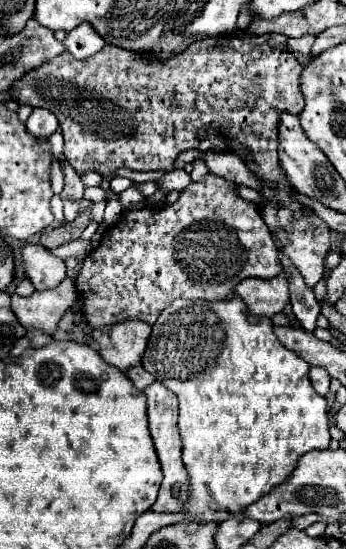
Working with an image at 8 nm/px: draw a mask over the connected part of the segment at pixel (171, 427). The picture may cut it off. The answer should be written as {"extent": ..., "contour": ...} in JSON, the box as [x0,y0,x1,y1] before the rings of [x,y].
{"extent":[143,381,189,513],"contour":[[[159,381],[149,385],[143,393],[147,397],[147,415],[149,415],[151,437],[153,437],[155,451],[157,451],[157,457],[159,457],[159,463],[163,469],[163,483],[159,489],[159,497],[149,511],[183,513],[185,503],[189,499],[189,473],[185,471],[185,463],[181,459],[181,435],[179,435],[179,427],[177,427],[177,397],[171,395],[171,391]]]}

